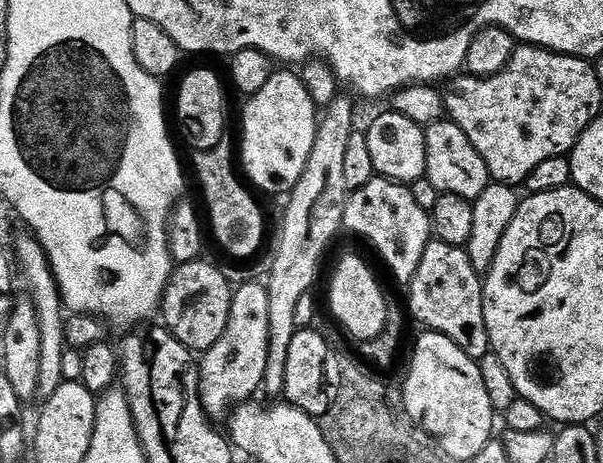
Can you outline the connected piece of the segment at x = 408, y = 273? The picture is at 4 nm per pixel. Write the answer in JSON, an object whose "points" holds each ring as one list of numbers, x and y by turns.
{"points":[[385,178,370,180,368,186,357,189,347,199,344,228,367,236,402,286,409,285,410,279,416,274,416,266,420,266,420,258,424,258,424,250,432,239,430,213,416,203,416,198,412,198,407,185]]}

